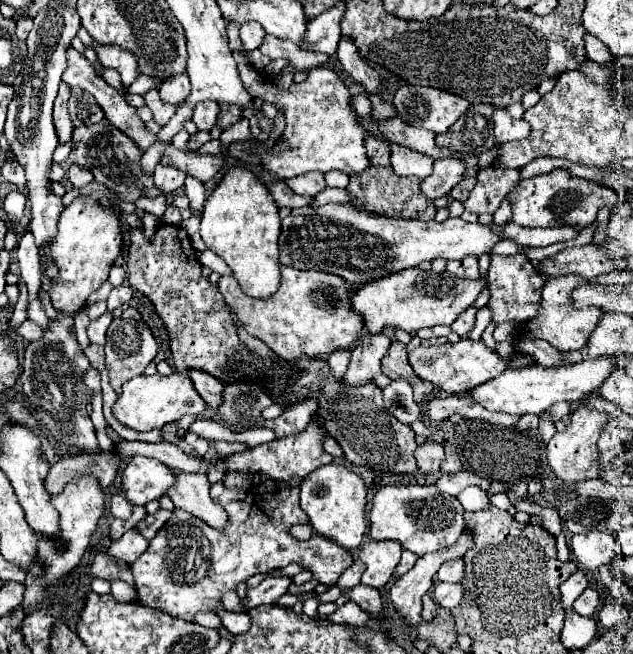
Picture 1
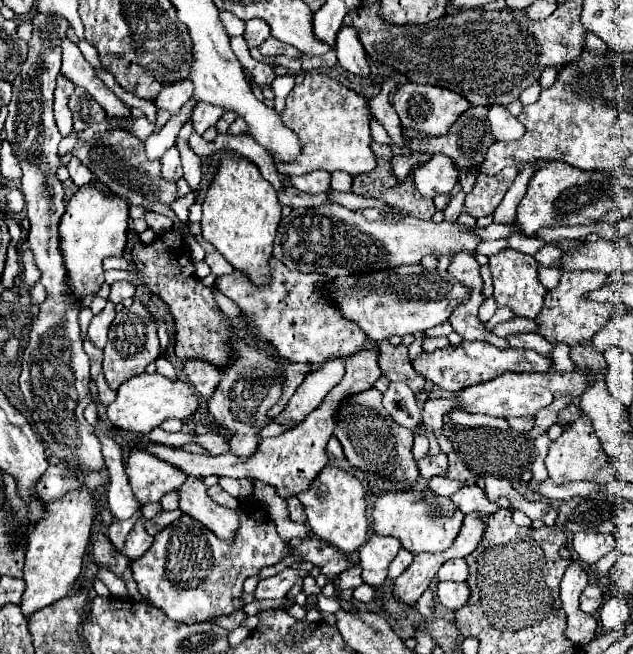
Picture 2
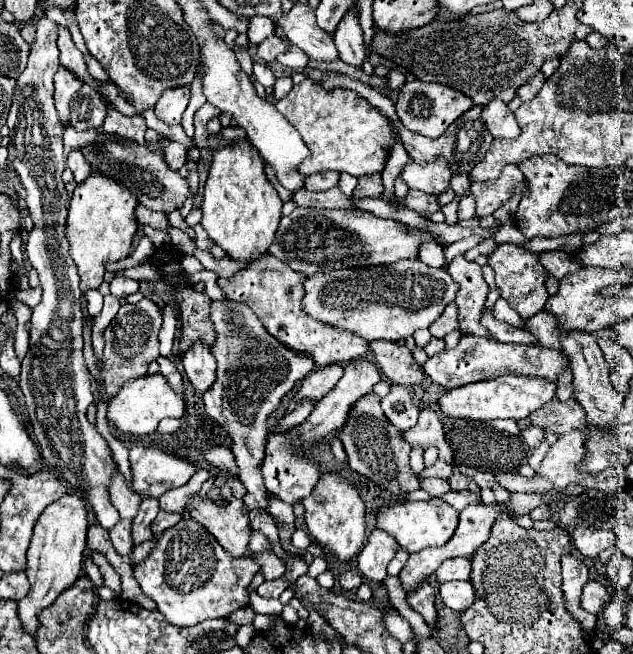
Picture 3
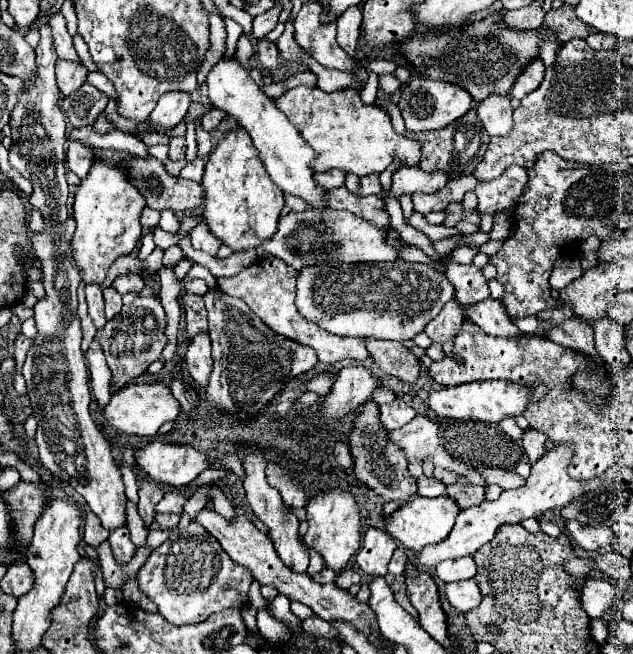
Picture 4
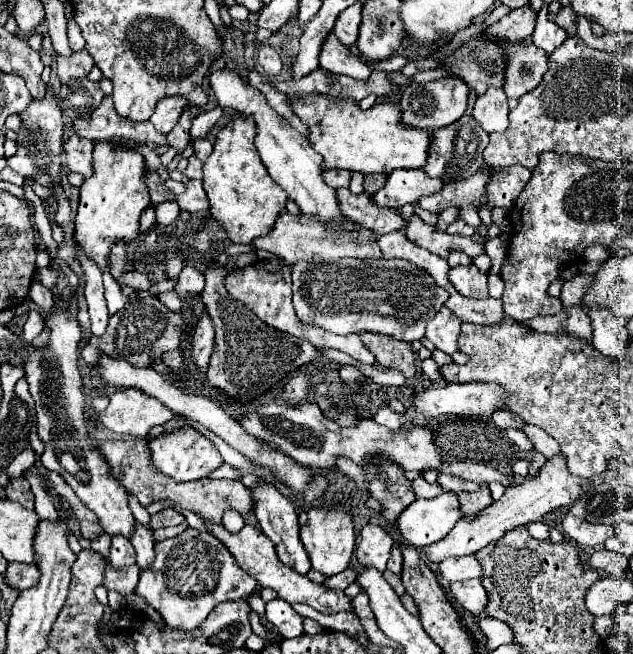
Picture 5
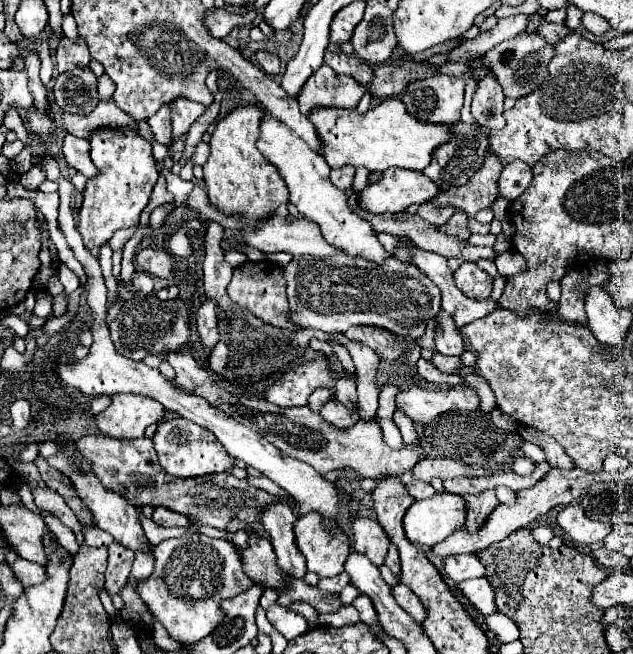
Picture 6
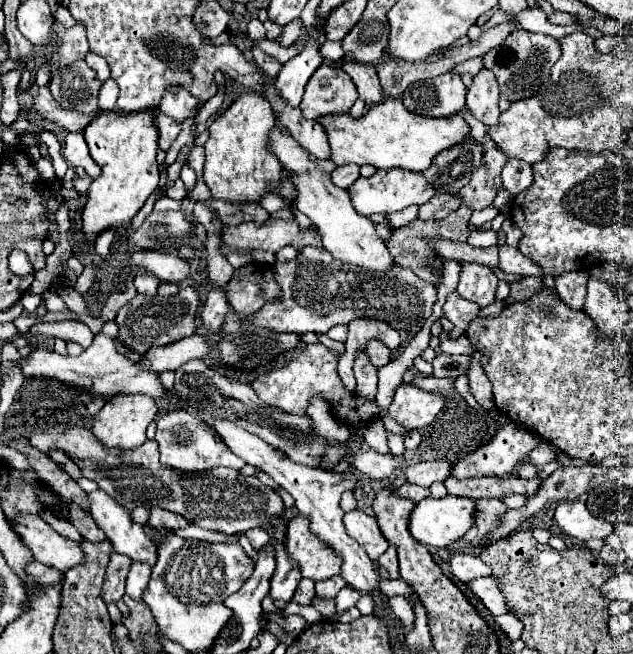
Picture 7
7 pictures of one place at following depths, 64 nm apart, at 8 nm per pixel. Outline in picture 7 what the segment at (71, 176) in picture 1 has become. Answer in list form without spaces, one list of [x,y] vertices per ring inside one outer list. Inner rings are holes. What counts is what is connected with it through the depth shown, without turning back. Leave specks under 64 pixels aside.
[[[68,132],[66,138],[64,138],[62,154],[64,154],[66,162],[70,162],[72,166],[84,168],[90,178],[100,176],[100,166],[88,156],[88,144],[86,144],[86,140],[84,140],[82,134],[72,134],[72,132]]]

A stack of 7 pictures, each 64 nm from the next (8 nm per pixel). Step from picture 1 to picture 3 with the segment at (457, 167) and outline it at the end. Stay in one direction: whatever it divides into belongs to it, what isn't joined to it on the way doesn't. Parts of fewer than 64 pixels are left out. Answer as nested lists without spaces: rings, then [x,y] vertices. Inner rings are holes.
[[[436,158],[428,164],[408,162],[402,170],[402,178],[410,188],[422,190],[426,194],[442,194],[444,190],[450,188],[452,172],[448,160]]]

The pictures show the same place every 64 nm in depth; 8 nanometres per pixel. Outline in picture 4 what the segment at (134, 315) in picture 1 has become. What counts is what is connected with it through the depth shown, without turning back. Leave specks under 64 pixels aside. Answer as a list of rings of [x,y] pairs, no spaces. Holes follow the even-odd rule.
[[[134,298],[132,304],[122,306],[120,314],[116,314],[102,330],[96,332],[96,342],[100,342],[108,368],[112,370],[110,378],[110,392],[118,392],[124,384],[132,382],[134,378],[142,376],[150,362],[160,358],[160,352],[166,344],[164,336],[166,328],[166,314],[158,298]]]

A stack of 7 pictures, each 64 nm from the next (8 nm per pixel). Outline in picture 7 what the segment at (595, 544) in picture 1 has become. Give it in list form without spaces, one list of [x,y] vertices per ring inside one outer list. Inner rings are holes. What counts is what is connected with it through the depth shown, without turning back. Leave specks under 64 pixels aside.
[[[582,500],[560,502],[554,514],[554,520],[560,524],[566,536],[588,542],[592,538],[606,538],[612,532],[612,524],[606,520],[594,518]]]

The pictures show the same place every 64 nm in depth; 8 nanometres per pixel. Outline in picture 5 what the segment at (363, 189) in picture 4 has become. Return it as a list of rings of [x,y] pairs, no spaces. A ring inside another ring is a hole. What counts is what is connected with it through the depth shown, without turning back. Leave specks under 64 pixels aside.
[[[366,174],[364,176],[364,192],[370,196],[376,190],[380,190],[380,186],[384,186],[384,182],[386,182],[386,176],[382,176],[382,174]]]

